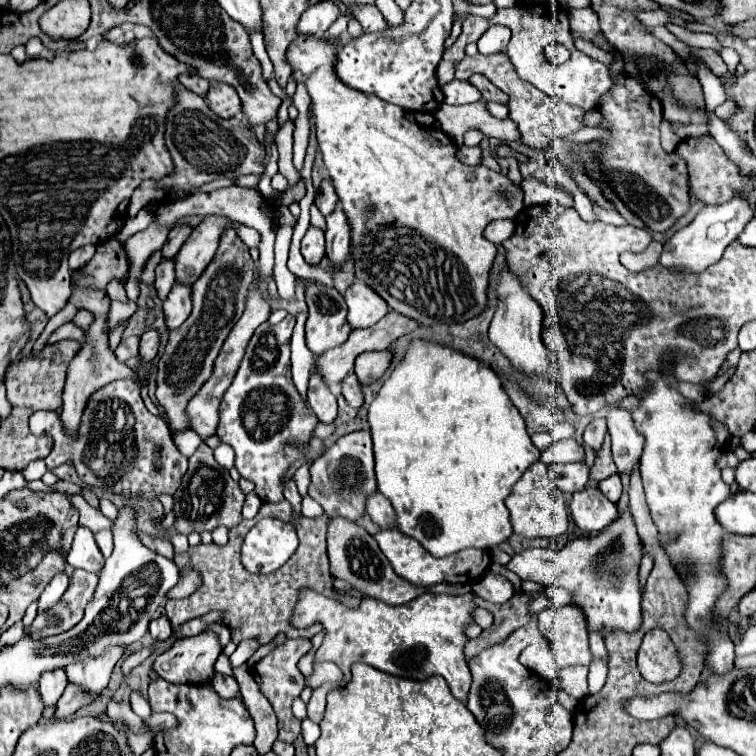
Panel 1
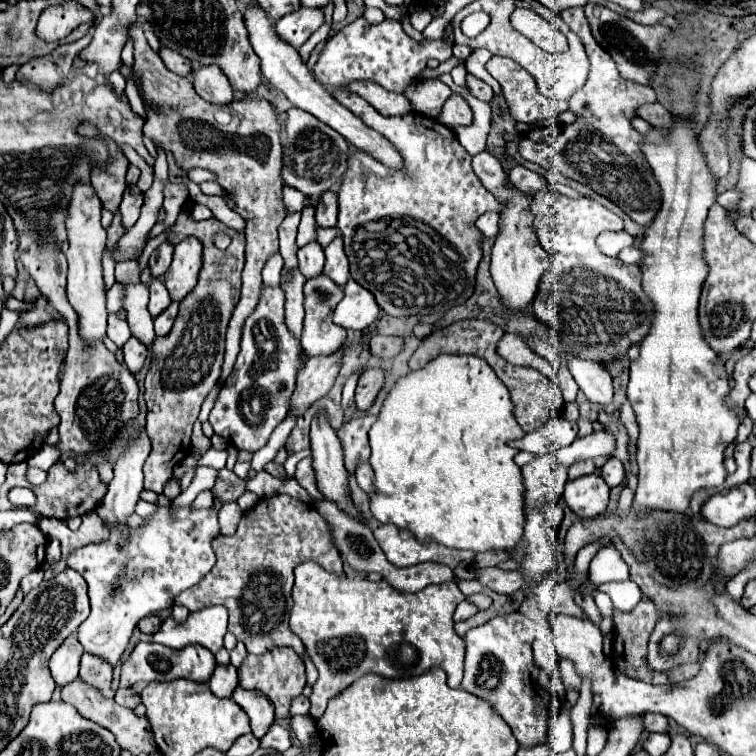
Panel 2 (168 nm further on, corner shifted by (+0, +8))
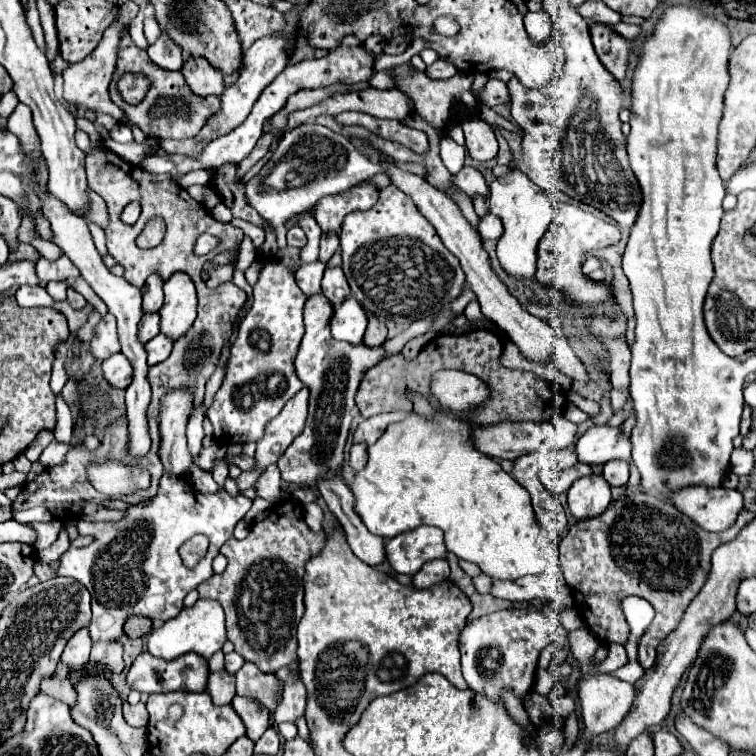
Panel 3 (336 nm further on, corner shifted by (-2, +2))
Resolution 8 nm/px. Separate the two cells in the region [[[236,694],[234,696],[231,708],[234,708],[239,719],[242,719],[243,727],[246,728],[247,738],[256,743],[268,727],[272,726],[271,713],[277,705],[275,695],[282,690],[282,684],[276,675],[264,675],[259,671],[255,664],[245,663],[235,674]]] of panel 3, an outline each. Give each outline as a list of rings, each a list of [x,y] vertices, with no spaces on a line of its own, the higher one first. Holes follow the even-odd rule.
[[[245,663],[235,674],[236,694],[257,700],[270,713],[277,705],[275,695],[282,690],[282,684],[276,675],[264,675],[255,664]]]
[[[234,696],[231,708],[234,708],[239,719],[242,719],[243,727],[246,728],[245,736],[254,743],[262,737],[268,727],[272,726],[270,711],[257,700]]]

